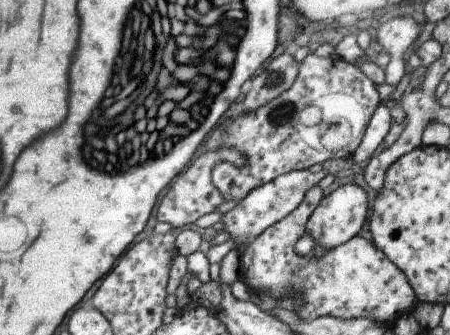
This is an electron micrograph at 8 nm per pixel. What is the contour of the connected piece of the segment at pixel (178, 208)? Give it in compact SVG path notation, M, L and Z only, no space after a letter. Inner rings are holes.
M224 145L213 152L207 151L203 155L196 157L186 169L177 174L176 179L172 181L172 185L162 195L162 199L160 199L160 203L156 207L157 221L166 222L171 227L178 229L182 225L193 223L198 217L202 217L206 213L214 212L214 207L223 201L223 197L218 193L211 180L212 167L218 161L228 161L228 163L232 163L236 167L243 166L246 163L244 156L232 148L226 148Z

